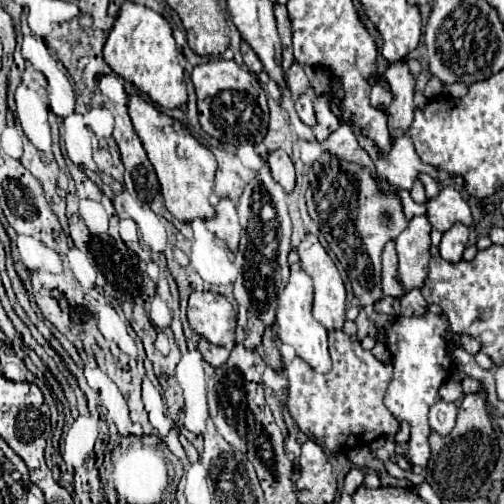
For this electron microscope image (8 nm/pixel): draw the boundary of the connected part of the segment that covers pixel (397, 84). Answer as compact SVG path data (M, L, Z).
M406 61L392 63L384 73L389 84L394 101L386 109L392 137L400 137L408 131L412 119L414 119L414 89L416 89L416 77L410 73Z

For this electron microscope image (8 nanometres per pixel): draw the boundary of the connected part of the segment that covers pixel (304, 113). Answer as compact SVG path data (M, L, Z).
M302 93L298 99L296 99L296 113L298 117L302 119L304 125L314 125L316 121L316 115L314 115L314 107L312 107L312 97L308 93Z

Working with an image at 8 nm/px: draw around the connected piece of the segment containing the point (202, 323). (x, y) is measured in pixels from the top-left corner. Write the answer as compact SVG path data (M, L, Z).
M194 291L188 299L188 323L192 331L208 339L212 345L234 345L236 311L224 295L210 291Z

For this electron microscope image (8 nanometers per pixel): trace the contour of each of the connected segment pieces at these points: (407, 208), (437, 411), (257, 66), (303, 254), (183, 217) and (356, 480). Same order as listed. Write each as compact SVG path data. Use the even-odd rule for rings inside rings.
M400 191L400 201L402 201L402 211L408 219L412 219L414 215L426 215L426 205L424 203L416 203L410 197L410 191Z
M446 401L434 403L428 413L430 427L438 433L450 433L450 429L454 427L454 421L456 421L456 411L458 411L458 407L454 403L446 403Z
M242 41L242 57L244 57L244 63L246 63L246 67L252 71L252 73L262 73L262 63L260 63L260 59L258 59L258 55L250 49L250 45L246 43L246 41Z
M306 235L306 239L298 245L298 255L302 269L314 279L314 319L326 329L342 329L346 321L346 290L334 261L320 245L316 235Z
M138 95L130 97L128 111L134 123L134 129L150 157L150 163L156 169L162 197L168 211L178 221L184 221L184 223L194 219L204 219L204 221L214 219L214 207L210 205L210 195L212 195L214 173L218 165L212 151L200 145L180 121L174 121L172 117L158 111L152 103L144 101Z
M350 469L350 471L346 473L346 477L344 477L344 491L352 495L352 493L362 485L362 481L364 481L362 469Z

